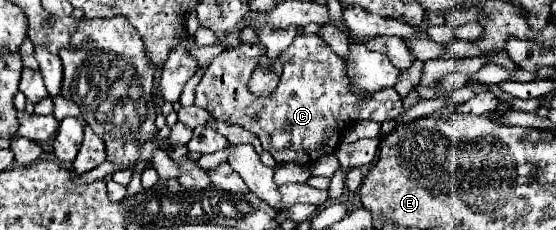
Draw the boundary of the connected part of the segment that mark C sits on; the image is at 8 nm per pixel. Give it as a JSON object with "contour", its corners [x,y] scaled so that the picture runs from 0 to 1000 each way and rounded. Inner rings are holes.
{"contour":[[[547,148],[529,165],[529,183],[518,200],[514,226],[507,226],[504,252],[511,261],[511,313],[504,330],[500,383],[486,417],[468,426],[446,400],[446,357],[457,313],[457,191],[435,191],[421,217],[392,235],[367,304],[367,330],[353,374],[353,461],[374,478],[385,522],[424,539],[460,583],[471,617],[471,643],[482,652],[496,704],[561,722],[576,678],[597,670],[608,643],[612,574],[629,530],[651,522],[651,435],[629,400],[622,270],[572,148]]]}

